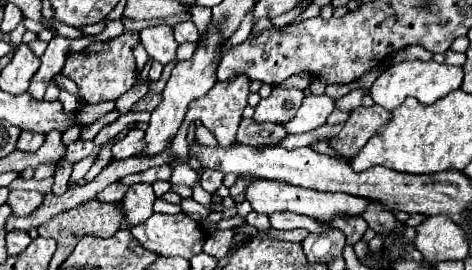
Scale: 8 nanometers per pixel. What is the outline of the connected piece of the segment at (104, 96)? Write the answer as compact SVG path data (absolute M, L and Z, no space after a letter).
M127 30L119 38L111 38L101 52L71 52L67 54L65 66L61 70L63 76L71 78L79 86L79 98L87 104L95 102L107 102L117 100L121 94L125 94L133 82L135 82L135 56L133 46L139 42L139 32Z

